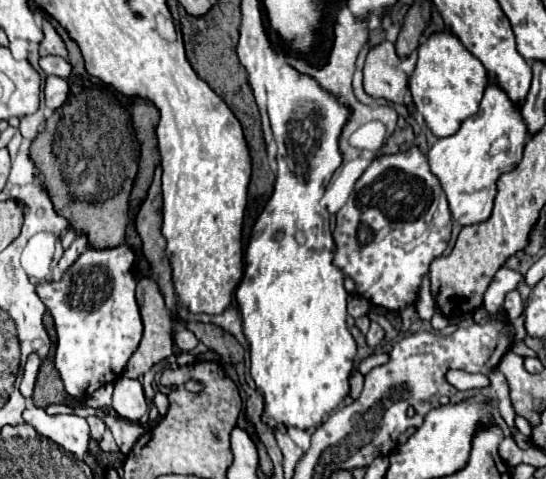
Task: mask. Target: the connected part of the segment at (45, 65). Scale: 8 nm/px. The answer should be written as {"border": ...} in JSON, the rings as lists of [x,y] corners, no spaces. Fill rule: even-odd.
{"border":[[[55,55],[41,57],[41,59],[39,59],[39,65],[41,65],[41,69],[43,69],[47,75],[57,75],[57,77],[67,79],[69,73],[71,73],[71,65],[69,65],[67,59],[63,59],[63,57],[55,57]]]}

